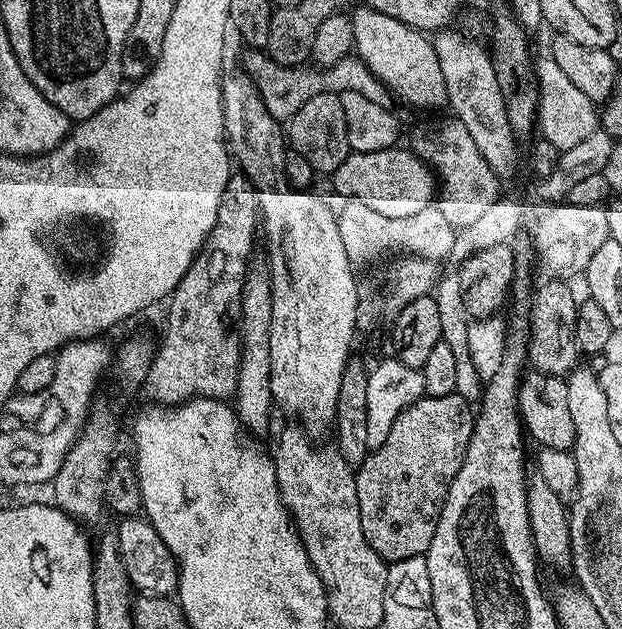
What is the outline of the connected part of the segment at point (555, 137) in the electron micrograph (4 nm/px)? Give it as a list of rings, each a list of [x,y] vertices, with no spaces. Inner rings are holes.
[[[552,55],[536,58],[535,80],[537,82],[537,123],[536,128],[540,136],[549,143],[553,143],[560,151],[576,147],[583,139],[599,128],[599,109],[566,73],[555,63]],[[541,129],[541,131],[540,131]]]

